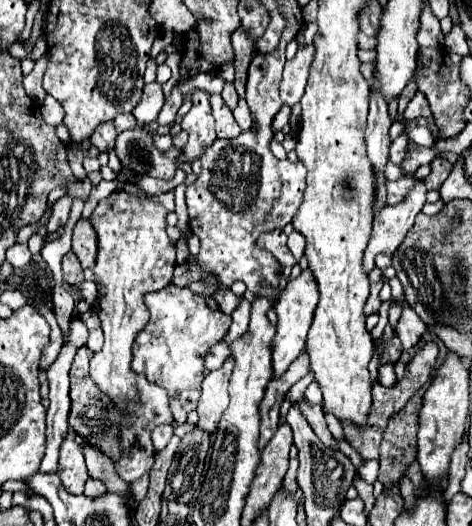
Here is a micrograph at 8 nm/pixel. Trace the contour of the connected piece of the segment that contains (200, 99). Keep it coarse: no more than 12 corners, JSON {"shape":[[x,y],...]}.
{"shape":[[196,89],[194,105],[180,121],[188,133],[188,163],[216,139],[210,93]]}

